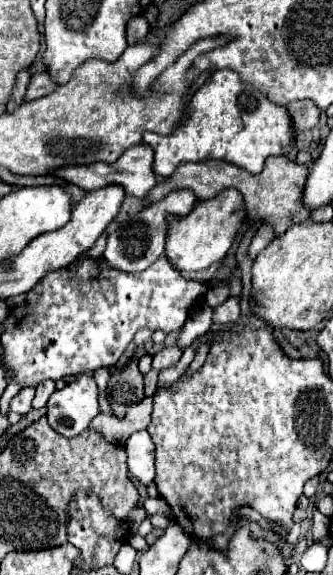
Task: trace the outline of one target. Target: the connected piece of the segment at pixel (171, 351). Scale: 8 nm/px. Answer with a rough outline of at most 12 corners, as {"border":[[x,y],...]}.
{"border":[[162,348],[154,354],[152,368],[158,372],[180,360],[182,350]]}

